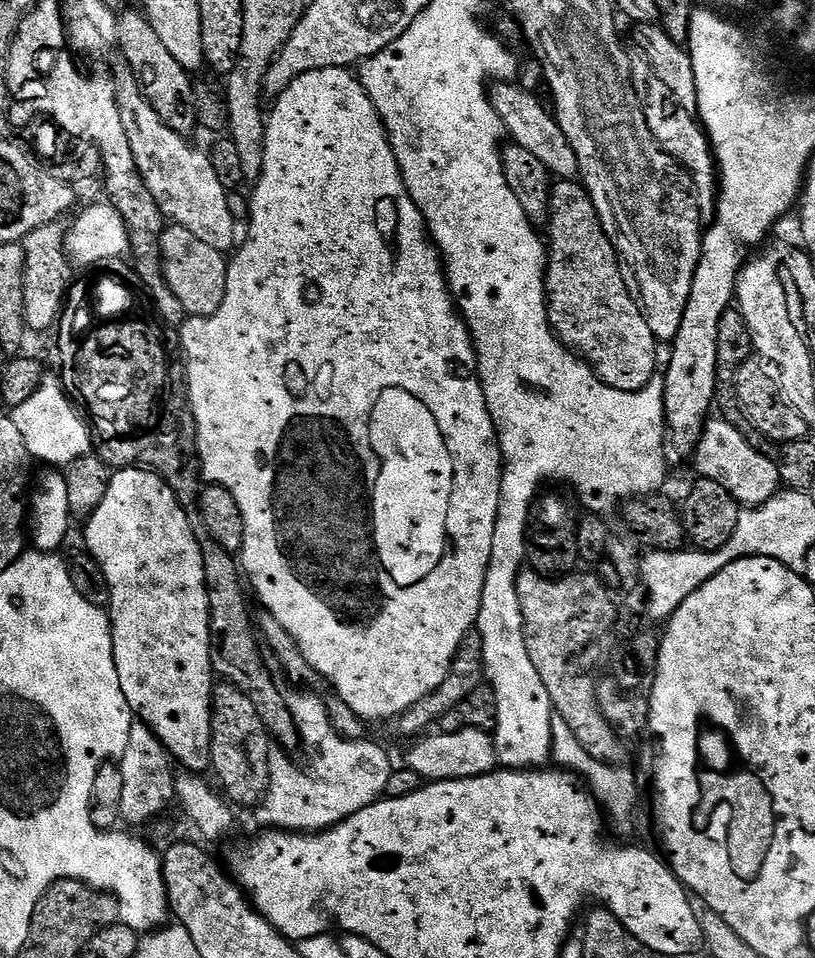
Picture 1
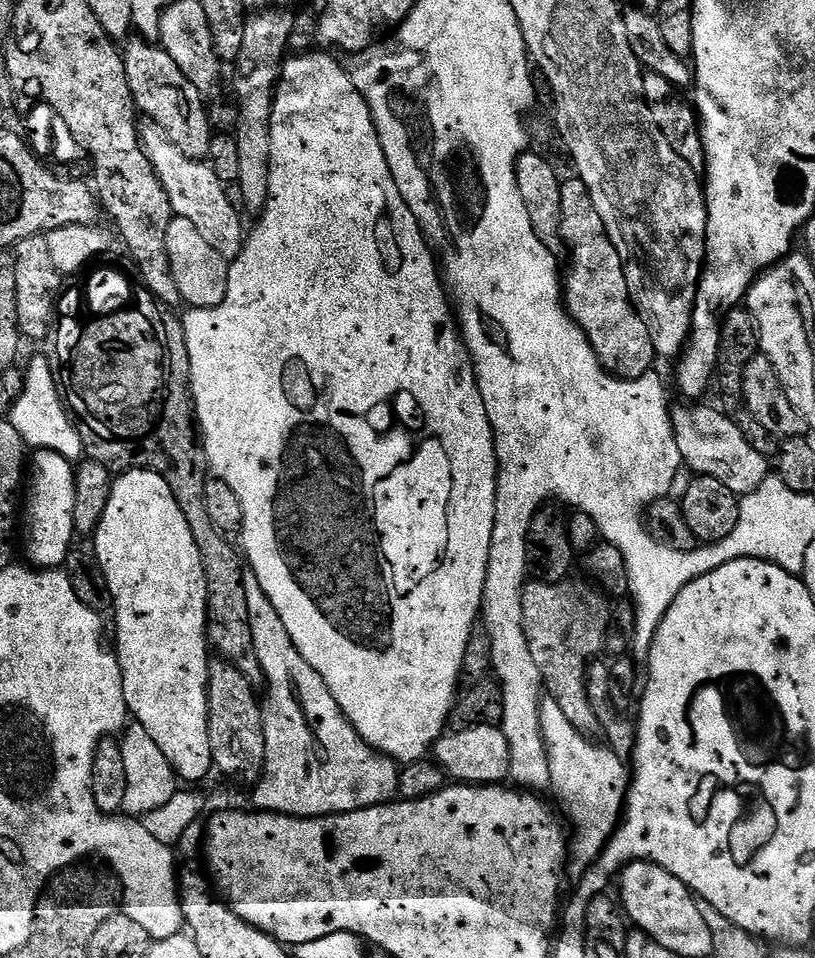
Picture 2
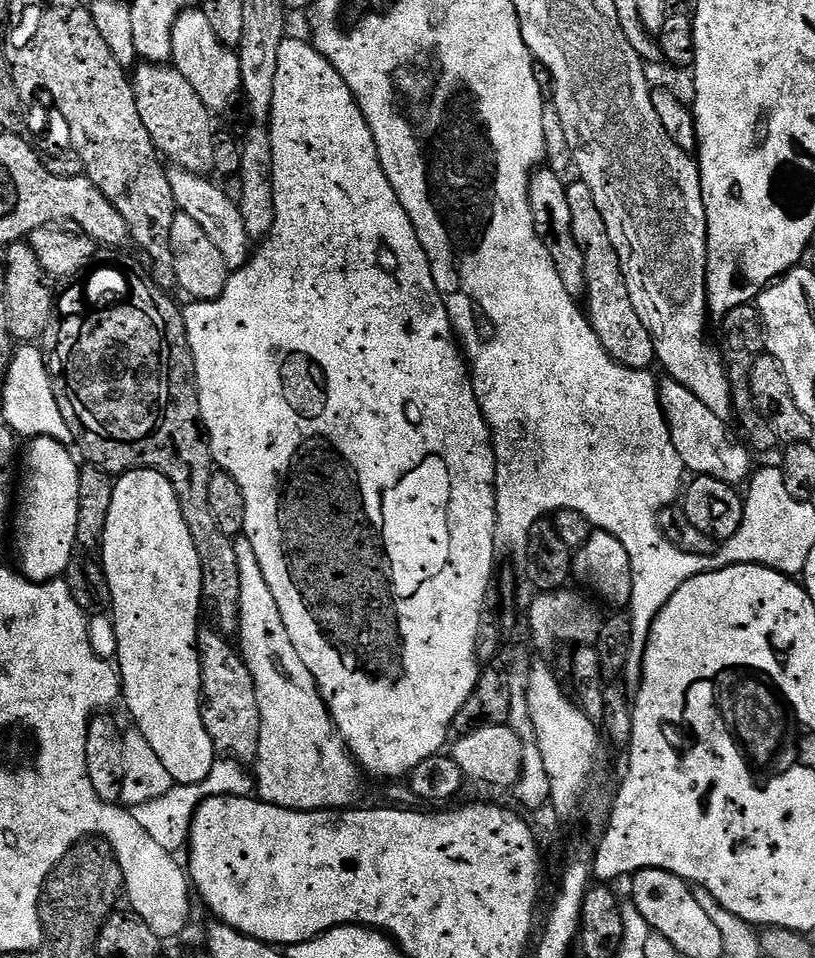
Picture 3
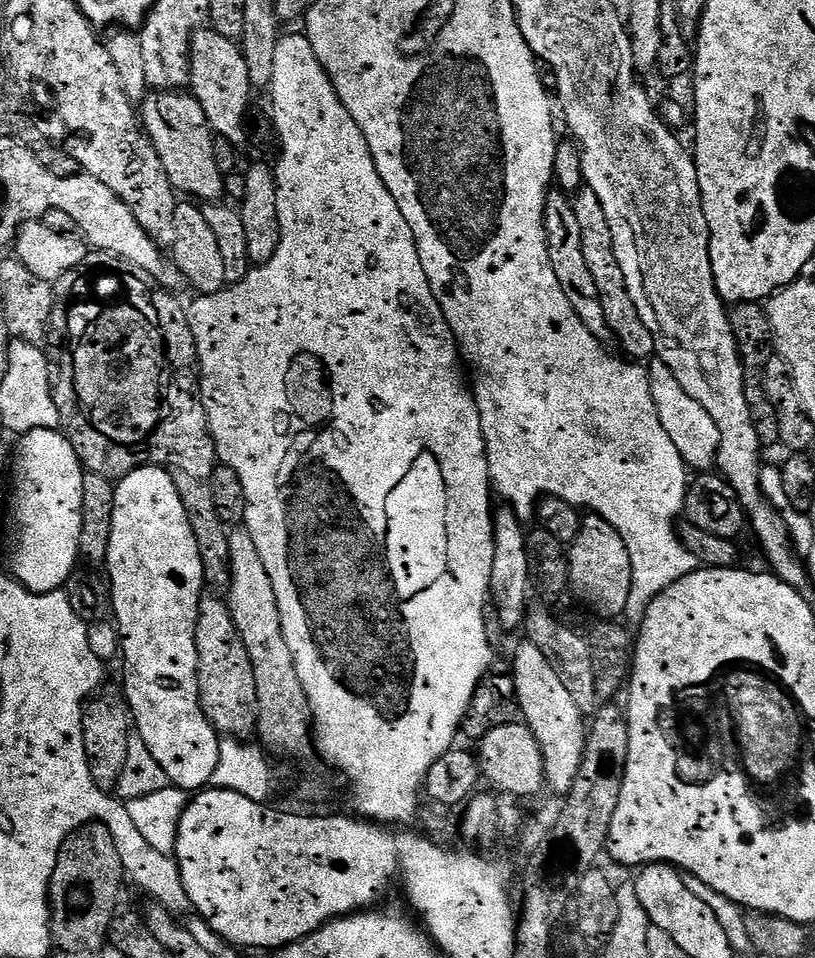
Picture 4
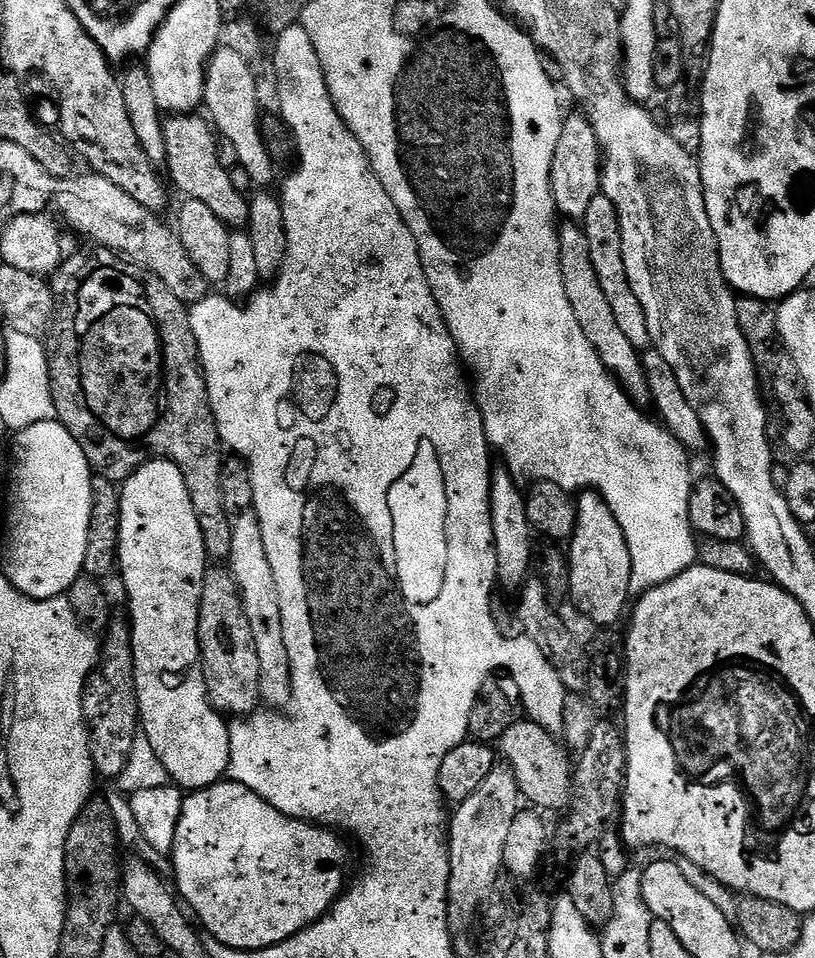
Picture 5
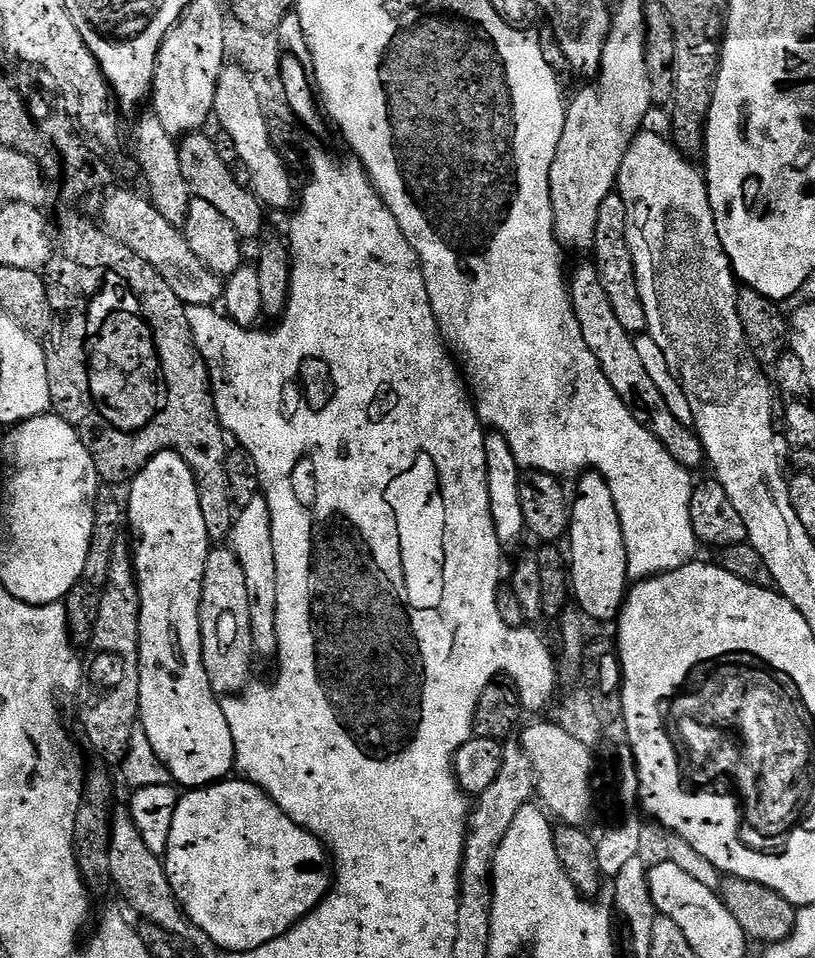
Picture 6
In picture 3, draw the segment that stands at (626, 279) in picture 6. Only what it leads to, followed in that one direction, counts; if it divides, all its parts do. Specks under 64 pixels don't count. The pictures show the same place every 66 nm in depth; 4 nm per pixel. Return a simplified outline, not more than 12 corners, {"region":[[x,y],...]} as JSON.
{"region":[[582,179],[568,184],[586,258],[586,315],[622,366],[657,363],[606,218]]}

